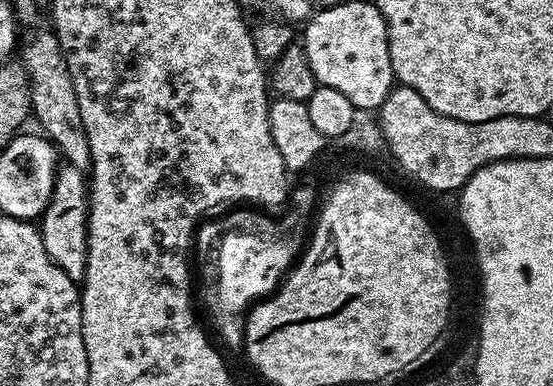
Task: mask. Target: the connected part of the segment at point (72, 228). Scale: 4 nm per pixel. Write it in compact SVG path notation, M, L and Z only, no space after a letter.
M64 162L55 172L53 193L41 216L41 230L45 253L73 280L82 280L87 264L87 208L89 206L89 179L81 169Z

